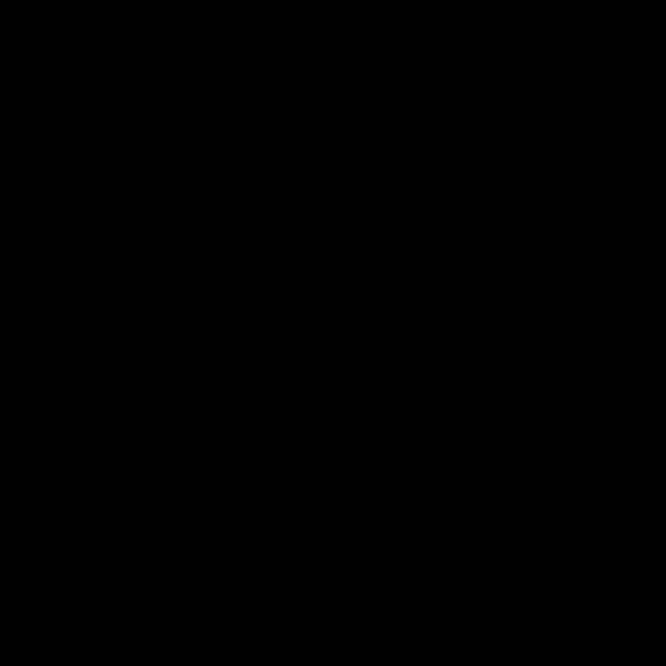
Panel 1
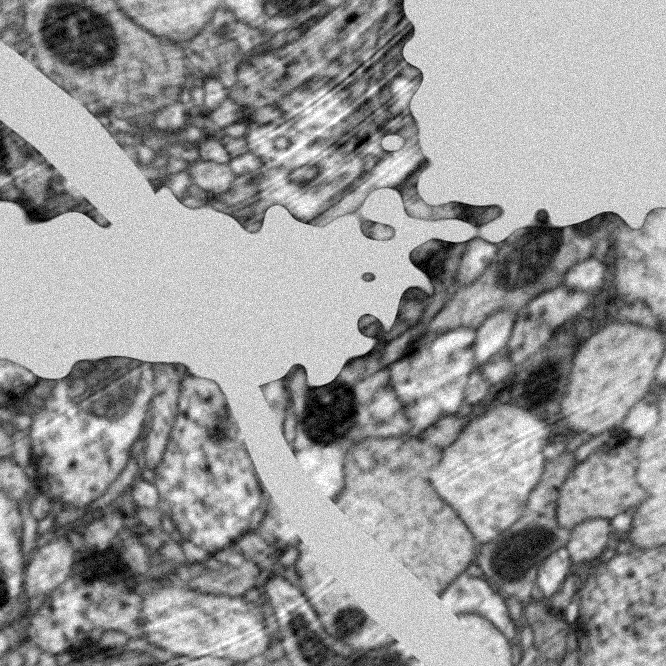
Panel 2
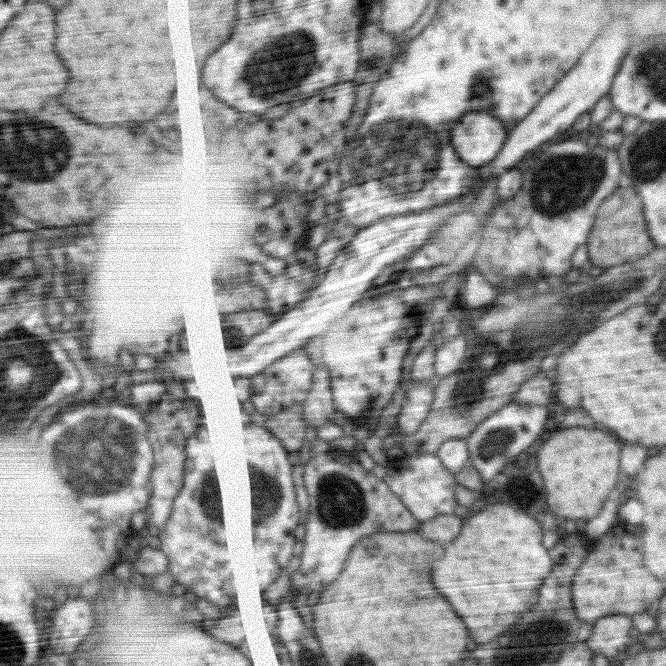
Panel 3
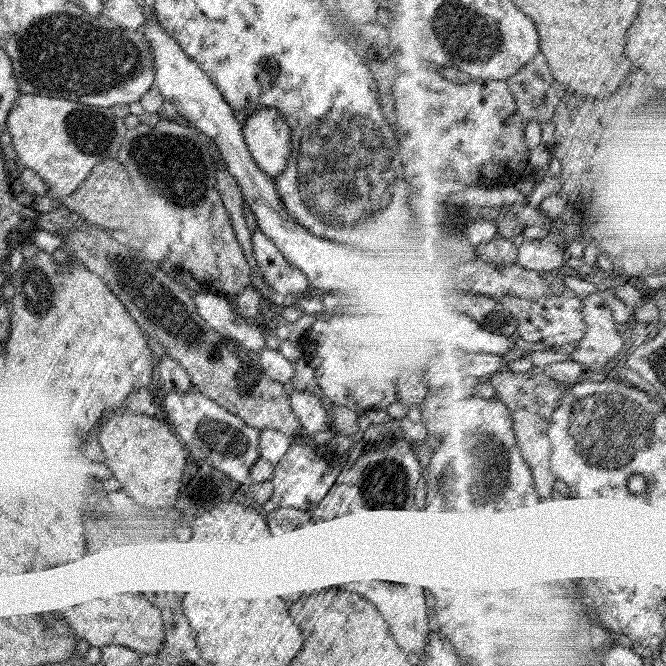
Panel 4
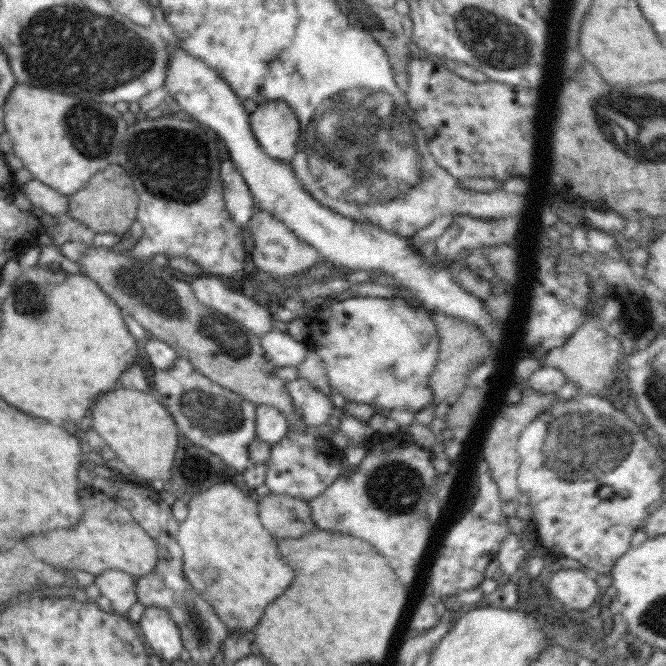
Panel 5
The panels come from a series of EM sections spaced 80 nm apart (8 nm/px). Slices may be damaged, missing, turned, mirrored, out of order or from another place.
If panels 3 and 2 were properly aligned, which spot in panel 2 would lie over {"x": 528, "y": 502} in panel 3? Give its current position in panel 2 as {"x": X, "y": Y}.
{"x": 543, "y": 406}

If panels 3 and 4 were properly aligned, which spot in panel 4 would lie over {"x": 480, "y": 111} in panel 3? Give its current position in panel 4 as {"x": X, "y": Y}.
{"x": 269, "y": 102}

